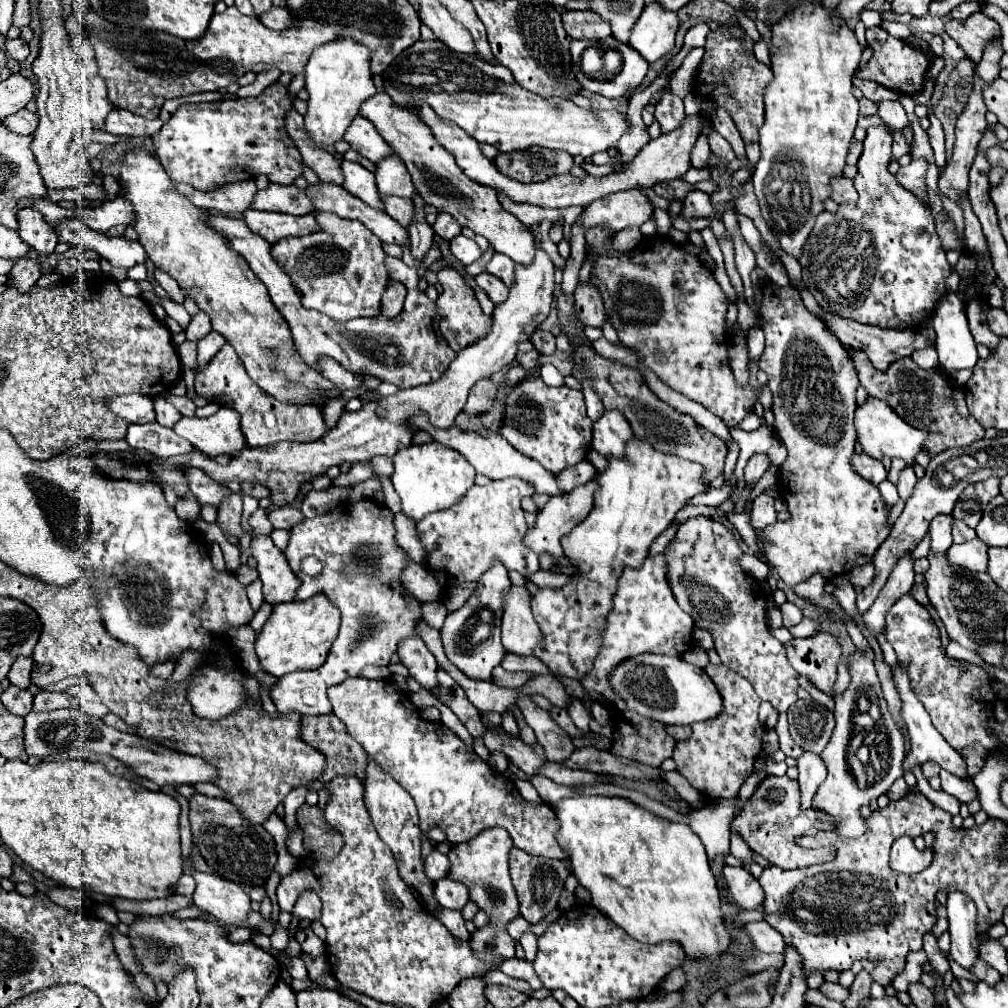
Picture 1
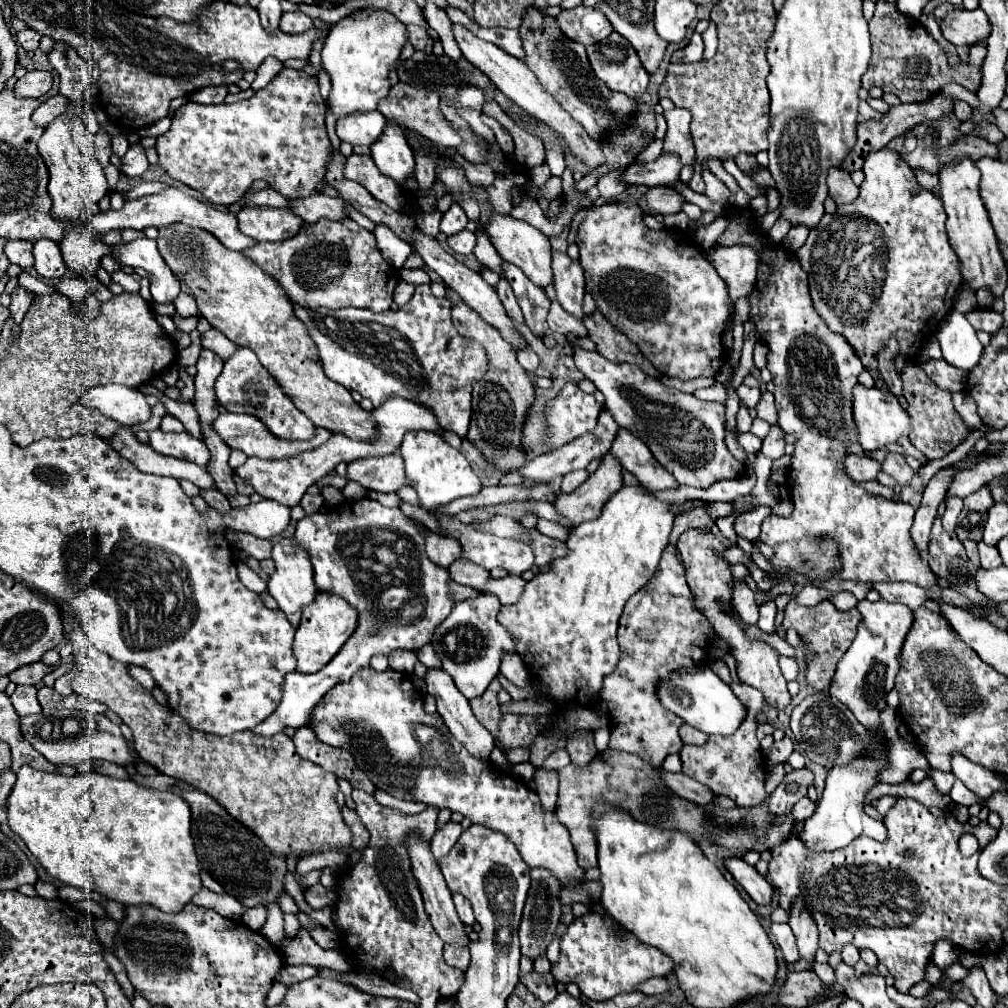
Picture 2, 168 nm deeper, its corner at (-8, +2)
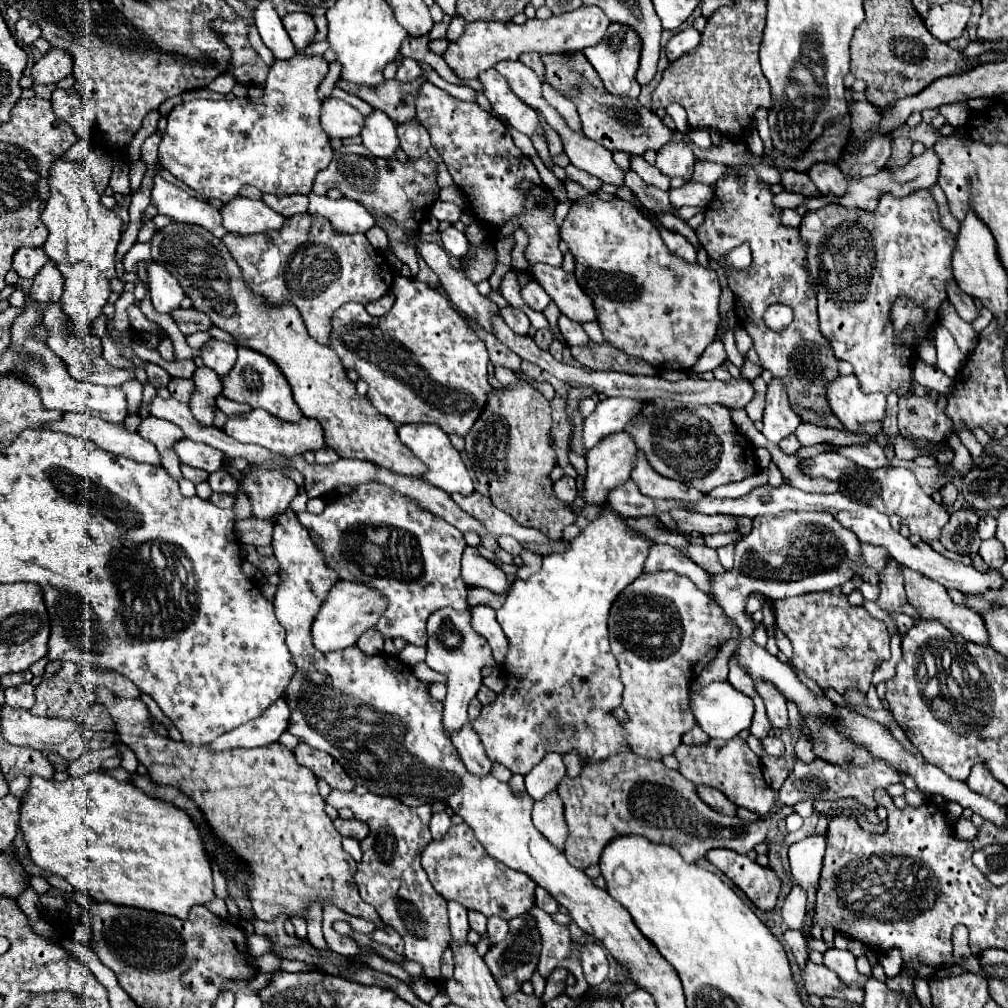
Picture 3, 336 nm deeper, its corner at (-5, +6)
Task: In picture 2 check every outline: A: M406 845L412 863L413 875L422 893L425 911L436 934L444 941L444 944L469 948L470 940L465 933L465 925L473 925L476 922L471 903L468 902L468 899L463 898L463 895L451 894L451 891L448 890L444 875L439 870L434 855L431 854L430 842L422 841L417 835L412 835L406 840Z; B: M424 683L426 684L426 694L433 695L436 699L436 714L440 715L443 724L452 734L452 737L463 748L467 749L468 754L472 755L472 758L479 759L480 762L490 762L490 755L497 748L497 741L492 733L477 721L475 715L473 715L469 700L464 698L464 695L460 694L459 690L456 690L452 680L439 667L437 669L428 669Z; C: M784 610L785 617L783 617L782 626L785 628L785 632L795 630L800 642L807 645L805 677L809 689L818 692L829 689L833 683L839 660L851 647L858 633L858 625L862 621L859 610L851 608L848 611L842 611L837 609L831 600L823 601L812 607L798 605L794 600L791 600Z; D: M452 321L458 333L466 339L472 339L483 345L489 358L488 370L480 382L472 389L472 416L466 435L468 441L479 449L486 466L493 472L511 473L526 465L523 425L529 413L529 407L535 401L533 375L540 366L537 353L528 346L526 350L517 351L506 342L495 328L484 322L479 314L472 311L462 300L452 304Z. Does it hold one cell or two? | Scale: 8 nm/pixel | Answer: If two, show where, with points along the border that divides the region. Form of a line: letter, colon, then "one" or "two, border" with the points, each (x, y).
A: two, border (452, 894), (451, 898), (455, 914), (464, 926)
B: one
C: one
D: two, border (517, 351), (515, 356), (518, 363), (532, 375)

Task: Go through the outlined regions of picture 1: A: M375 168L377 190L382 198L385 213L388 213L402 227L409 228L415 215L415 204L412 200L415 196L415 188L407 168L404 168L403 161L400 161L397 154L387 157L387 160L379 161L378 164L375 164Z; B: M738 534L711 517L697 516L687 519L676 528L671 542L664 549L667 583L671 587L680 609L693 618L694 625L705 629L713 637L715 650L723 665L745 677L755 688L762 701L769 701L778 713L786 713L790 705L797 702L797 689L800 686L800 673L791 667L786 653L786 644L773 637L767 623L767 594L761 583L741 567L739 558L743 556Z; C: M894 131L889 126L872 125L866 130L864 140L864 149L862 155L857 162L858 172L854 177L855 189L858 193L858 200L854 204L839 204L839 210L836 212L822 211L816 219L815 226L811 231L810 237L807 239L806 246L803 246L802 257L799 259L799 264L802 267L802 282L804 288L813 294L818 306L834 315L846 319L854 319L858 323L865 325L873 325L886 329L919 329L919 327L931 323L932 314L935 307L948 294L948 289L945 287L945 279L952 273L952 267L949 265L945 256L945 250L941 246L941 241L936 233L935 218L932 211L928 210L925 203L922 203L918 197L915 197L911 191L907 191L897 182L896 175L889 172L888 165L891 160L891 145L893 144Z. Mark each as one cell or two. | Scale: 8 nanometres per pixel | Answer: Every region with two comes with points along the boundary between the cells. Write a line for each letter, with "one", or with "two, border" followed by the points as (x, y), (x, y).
A: two, border (381, 197), (383, 195), (393, 195), (396, 197), (406, 197), (411, 200)
B: one
C: one

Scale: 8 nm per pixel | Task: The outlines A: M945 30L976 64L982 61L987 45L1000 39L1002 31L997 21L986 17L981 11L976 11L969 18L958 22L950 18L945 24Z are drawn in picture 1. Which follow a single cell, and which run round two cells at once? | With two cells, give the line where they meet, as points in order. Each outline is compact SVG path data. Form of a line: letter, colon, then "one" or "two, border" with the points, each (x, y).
A: one

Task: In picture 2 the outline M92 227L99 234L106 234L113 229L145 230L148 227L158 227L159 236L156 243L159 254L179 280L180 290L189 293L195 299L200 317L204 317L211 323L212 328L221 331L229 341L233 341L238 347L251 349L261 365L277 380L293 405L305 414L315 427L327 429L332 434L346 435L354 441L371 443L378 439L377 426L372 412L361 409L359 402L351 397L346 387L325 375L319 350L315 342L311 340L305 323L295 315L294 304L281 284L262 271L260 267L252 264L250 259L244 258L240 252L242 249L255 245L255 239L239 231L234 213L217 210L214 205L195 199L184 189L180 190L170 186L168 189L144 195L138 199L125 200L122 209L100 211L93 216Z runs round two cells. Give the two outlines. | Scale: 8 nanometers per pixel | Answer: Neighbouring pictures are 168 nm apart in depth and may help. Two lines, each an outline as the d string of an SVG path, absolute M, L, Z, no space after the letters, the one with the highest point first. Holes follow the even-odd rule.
M173 186L153 194L144 195L138 199L125 200L122 209L100 211L92 218L92 227L99 234L106 234L108 231L113 231L113 229L122 231L127 228L136 230L145 230L148 227L162 228L171 226L173 223L203 229L214 235L224 247L231 249L231 251L240 252L242 249L255 245L255 239L251 239L251 237L239 231L234 213L217 210L214 205L199 201L184 189L180 190Z
M173 223L171 226L159 228L156 243L159 254L179 280L180 290L189 293L195 299L200 317L204 317L211 323L212 328L221 331L238 347L251 349L261 365L277 380L293 405L305 414L315 427L327 429L332 434L346 435L354 441L371 443L378 439L372 412L361 409L359 402L351 397L346 387L325 375L319 350L315 342L311 340L305 323L295 315L294 304L278 281L267 275L260 267L252 264L250 259L244 258L241 252L231 251L224 247L214 235L203 229Z

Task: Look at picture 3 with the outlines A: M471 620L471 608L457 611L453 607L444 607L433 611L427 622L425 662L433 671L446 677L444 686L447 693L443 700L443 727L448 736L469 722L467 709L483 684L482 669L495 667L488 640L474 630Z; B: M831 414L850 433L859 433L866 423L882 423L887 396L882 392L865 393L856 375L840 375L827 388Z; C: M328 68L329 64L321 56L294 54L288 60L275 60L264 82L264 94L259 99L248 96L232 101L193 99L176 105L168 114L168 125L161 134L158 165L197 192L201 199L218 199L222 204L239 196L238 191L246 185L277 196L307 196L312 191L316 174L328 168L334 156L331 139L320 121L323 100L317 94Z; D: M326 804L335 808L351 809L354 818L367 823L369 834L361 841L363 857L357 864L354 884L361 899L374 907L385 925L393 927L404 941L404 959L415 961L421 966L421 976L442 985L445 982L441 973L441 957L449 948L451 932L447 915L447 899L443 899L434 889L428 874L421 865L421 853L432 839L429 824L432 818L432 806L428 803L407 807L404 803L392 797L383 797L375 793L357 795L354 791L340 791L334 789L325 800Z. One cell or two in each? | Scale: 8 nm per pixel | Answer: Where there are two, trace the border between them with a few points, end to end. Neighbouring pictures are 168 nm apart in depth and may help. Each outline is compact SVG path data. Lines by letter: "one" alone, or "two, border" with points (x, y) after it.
A: one
B: one
C: one
D: one

